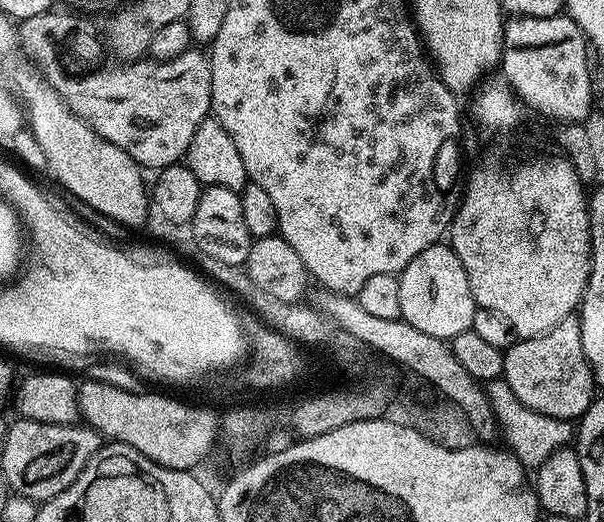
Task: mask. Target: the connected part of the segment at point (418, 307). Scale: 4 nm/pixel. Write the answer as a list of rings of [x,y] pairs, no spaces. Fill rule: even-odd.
[[[448,244],[424,248],[412,264],[408,264],[398,275],[400,284],[400,312],[402,319],[428,336],[443,340],[455,338],[460,332],[470,329],[476,309],[472,288],[468,284],[468,272],[460,264],[460,256]]]

